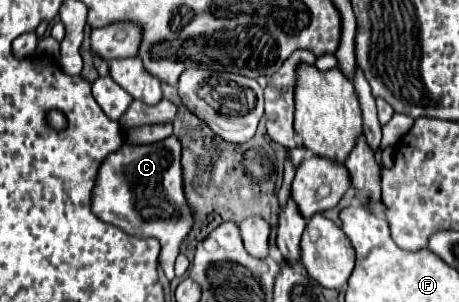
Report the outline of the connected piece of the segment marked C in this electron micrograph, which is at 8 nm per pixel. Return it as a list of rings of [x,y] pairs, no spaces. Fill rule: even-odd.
[[[174,135],[152,145],[126,143],[118,153],[108,155],[102,163],[92,195],[92,213],[98,219],[120,227],[132,237],[154,237],[160,241],[158,261],[170,281],[174,279],[174,261],[180,253],[180,245],[196,221],[196,215],[184,195],[180,155],[182,145]]]

